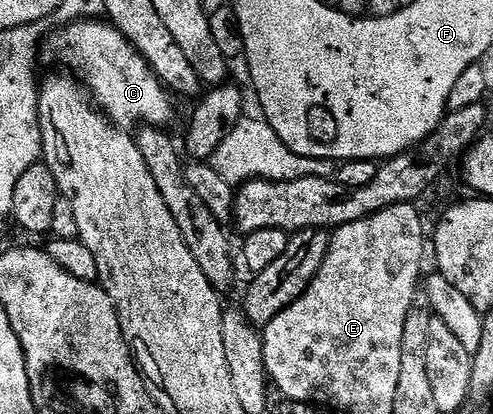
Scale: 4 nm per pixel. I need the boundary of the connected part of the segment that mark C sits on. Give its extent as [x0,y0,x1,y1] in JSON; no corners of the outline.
[62,20,175,128]

